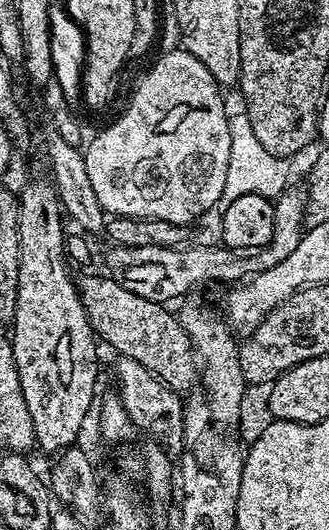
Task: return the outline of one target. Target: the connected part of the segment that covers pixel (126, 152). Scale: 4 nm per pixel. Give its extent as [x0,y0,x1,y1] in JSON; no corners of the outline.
[83,48,231,226]

